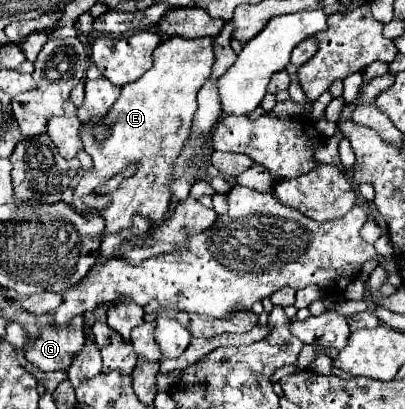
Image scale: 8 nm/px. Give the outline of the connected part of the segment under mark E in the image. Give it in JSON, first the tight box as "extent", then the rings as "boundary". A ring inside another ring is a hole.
{"extent":[73,38,215,234],"boundary":[[[169,38],[155,50],[155,64],[133,84],[125,84],[119,100],[109,110],[107,118],[91,120],[83,124],[83,144],[87,154],[93,158],[93,170],[85,172],[75,188],[73,208],[81,214],[87,212],[87,206],[81,202],[85,194],[93,194],[95,188],[131,164],[137,164],[135,176],[121,182],[121,186],[107,194],[111,204],[99,214],[105,218],[105,234],[119,232],[131,226],[133,214],[143,214],[153,220],[153,224],[163,222],[171,192],[167,186],[173,176],[173,162],[183,150],[185,140],[191,132],[191,120],[197,110],[197,92],[211,76],[211,66],[215,62],[213,38]]]}

